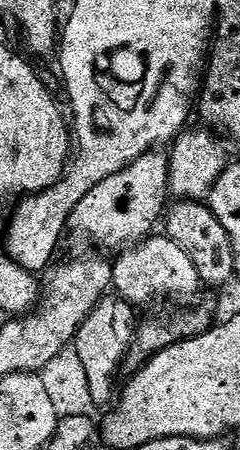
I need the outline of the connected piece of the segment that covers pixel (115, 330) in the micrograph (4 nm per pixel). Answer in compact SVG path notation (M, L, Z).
M107 294L94 306L83 326L79 326L75 349L86 368L87 386L90 388L94 405L114 403L115 393L119 388L117 371L120 370L121 363L126 363L129 347L133 344L135 329L139 323L139 316L133 312L136 312L134 305L129 304L123 297Z

